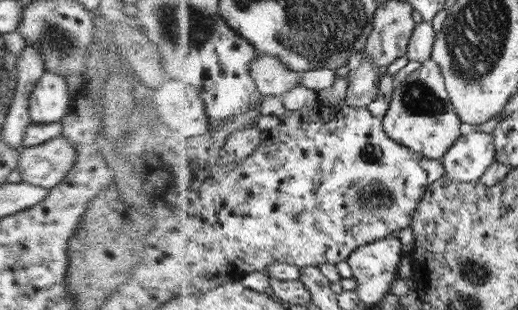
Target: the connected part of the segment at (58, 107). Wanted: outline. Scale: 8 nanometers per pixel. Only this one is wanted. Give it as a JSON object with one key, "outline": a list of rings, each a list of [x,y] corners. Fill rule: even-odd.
{"outline":[[[45,70],[30,94],[30,120],[36,124],[61,122],[70,107],[70,101],[72,97],[68,93],[66,78]]]}

